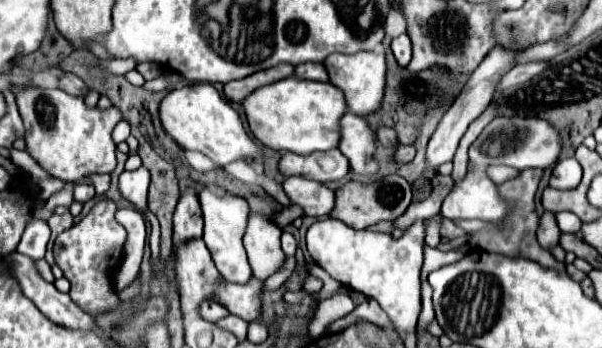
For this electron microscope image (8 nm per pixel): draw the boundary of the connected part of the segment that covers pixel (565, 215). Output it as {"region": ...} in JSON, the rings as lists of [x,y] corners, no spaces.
{"region":[[[558,212],[558,214],[554,214],[556,216],[556,224],[558,224],[558,228],[562,230],[562,232],[578,232],[580,230],[580,226],[582,226],[582,222],[578,220],[578,216],[576,214],[570,214],[570,212]]]}

